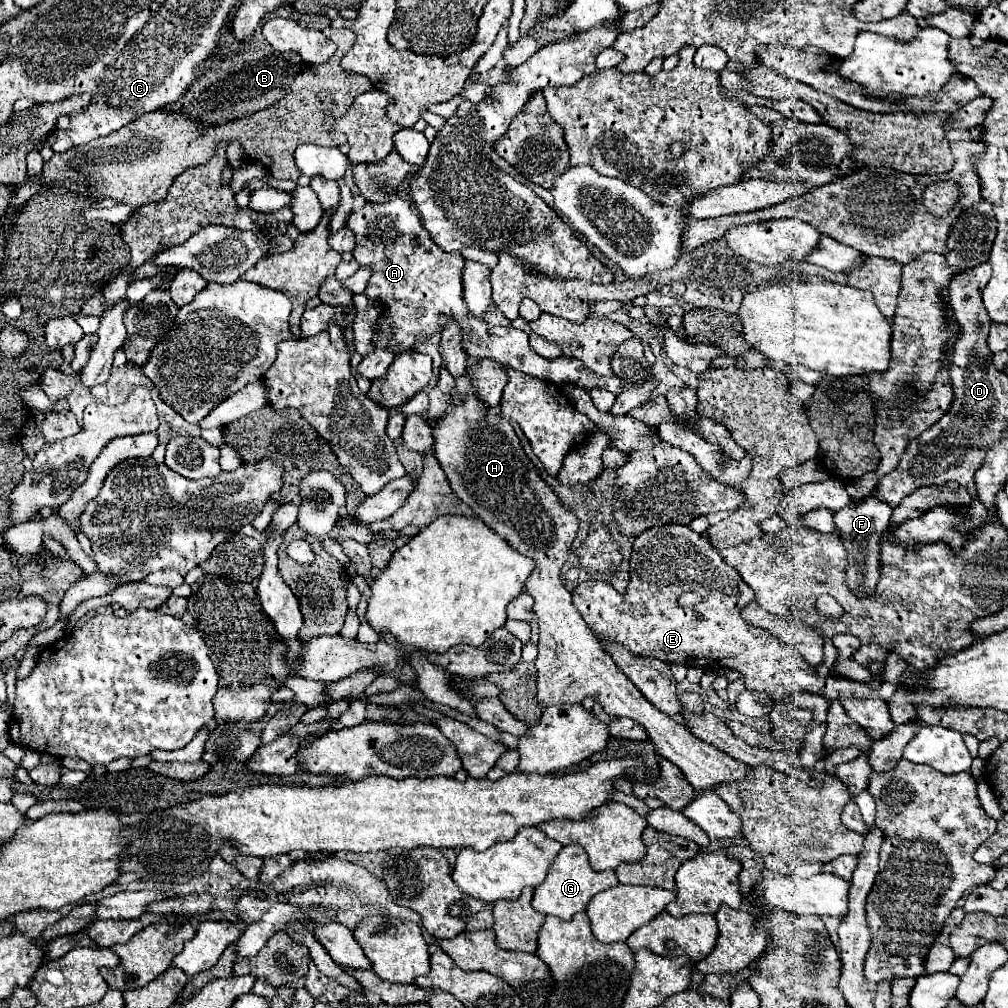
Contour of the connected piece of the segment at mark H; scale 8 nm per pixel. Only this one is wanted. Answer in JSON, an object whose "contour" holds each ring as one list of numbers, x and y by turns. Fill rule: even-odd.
{"contour":[[468,358,468,372,456,378,456,388,452,390,454,404,450,412,432,426,434,454,444,468,454,494,516,552,536,562,524,588,534,598,540,630,538,658,534,662,538,670,538,702,542,706,578,704,588,694,596,694,598,702,606,708,606,714,626,716,642,724,650,740,656,744,656,752,676,764,696,792,712,790,724,782,746,780,750,774,748,764,702,742,686,726,678,726,678,722,670,722,666,714,654,710,654,706,638,694,636,686,630,684,624,672,604,652,600,640,578,614,572,604,572,594,564,588,560,570,572,552,580,520,542,480,534,462,522,450,512,424,496,408,484,406,474,396,468,374,478,362,480,360,476,358]]}

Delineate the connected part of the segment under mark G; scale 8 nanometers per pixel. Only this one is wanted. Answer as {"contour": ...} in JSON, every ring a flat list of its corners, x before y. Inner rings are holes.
{"contour":[[568,844,564,846,558,856,554,858,554,862,548,868,546,880,534,888,534,898,532,898,532,906,534,910,542,912,542,914,552,914,552,916,560,916,562,920,570,920,576,912,584,910,588,906,588,902,602,890,612,888,618,884,618,878,612,870,606,872,594,872,590,868,588,862,588,854,582,850,582,846,578,844]]}

